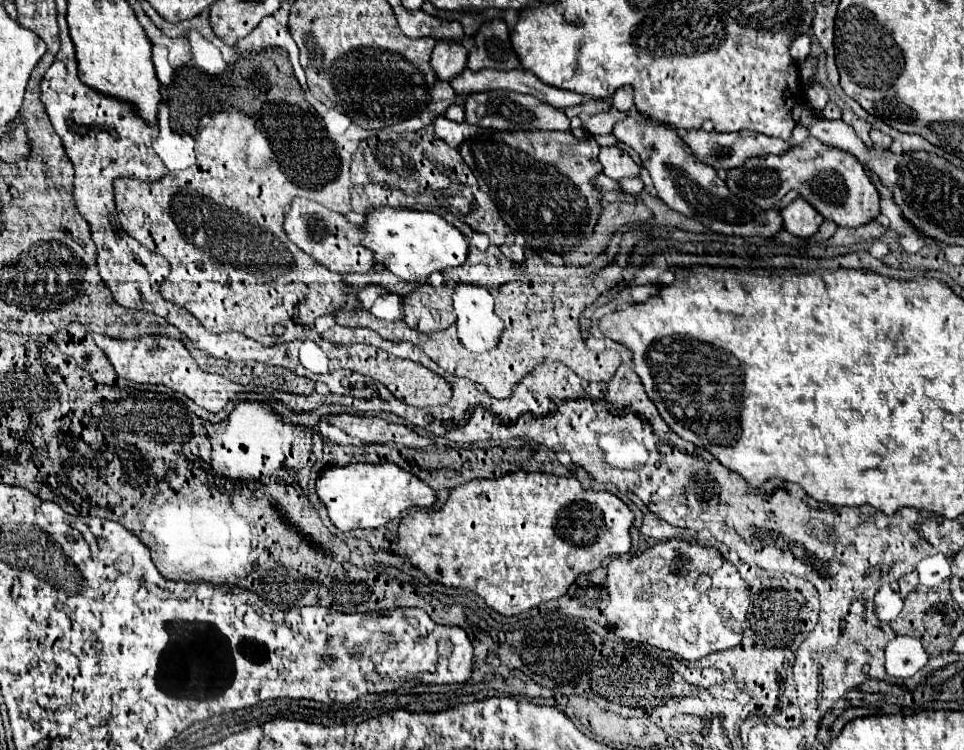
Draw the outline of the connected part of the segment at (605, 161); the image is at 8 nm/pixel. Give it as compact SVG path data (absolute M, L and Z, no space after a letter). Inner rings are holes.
M618 146L600 147L599 161L603 167L602 172L606 176L614 178L614 180L634 178L640 172L638 166L634 164L634 160L630 158L630 154L624 152ZM601 155L603 155L603 158L600 157Z

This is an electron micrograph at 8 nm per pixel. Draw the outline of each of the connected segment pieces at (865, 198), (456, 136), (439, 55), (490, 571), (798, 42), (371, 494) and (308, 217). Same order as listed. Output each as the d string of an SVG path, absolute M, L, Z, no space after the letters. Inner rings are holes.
M808 138L780 156L756 156L746 160L742 168L728 170L726 186L734 196L750 200L752 204L758 204L758 208L778 208L778 202L786 192L798 190L800 196L810 202L826 220L848 228L860 226L880 214L880 194L870 182L862 164L852 154L826 146L816 138Z
M436 116L432 128L434 128L434 134L438 138L442 138L444 142L448 142L452 148L458 148L466 138L480 134L480 128L468 126L464 122L458 124L458 122L452 122L452 120L444 118L444 116Z
M438 40L430 64L440 80L450 80L460 74L462 68L466 68L466 60L468 50L464 48L464 44L454 40Z
M510 472L504 474L502 478L496 480L472 480L466 484L460 484L456 488L450 490L450 498L446 500L446 504L436 510L436 512L408 512L400 524L398 524L398 554L406 554L410 558L410 562L418 568L422 568L434 582L442 582L446 586L462 586L468 588L472 592L476 592L478 596L484 598L484 602L504 614L504 616L514 616L520 614L524 610L530 610L534 606L538 606L540 602L548 602L554 598L560 598L566 594L566 590L570 588L570 584L576 580L578 574L582 572L590 572L594 568L598 568L602 564L602 560L606 556L620 556L630 552L632 546L632 538L630 538L630 528L634 524L634 512L612 492L596 492L596 490L584 490L582 484L576 478L564 478L564 476L554 476L554 474L546 474L546 472Z
M806 34L798 36L792 44L790 44L790 56L796 60L796 62L804 62L806 56L808 56L808 48L810 48L810 38Z
M390 462L350 464L326 470L316 482L316 492L324 500L332 524L342 532L354 528L380 528L404 510L428 508L436 502L436 492L426 482Z
M294 198L290 202L290 210L284 216L284 232L300 250L310 254L316 262L320 262L330 272L366 274L374 266L372 252L362 246L364 232L356 224L348 222L342 214L328 210L318 202L306 198Z

